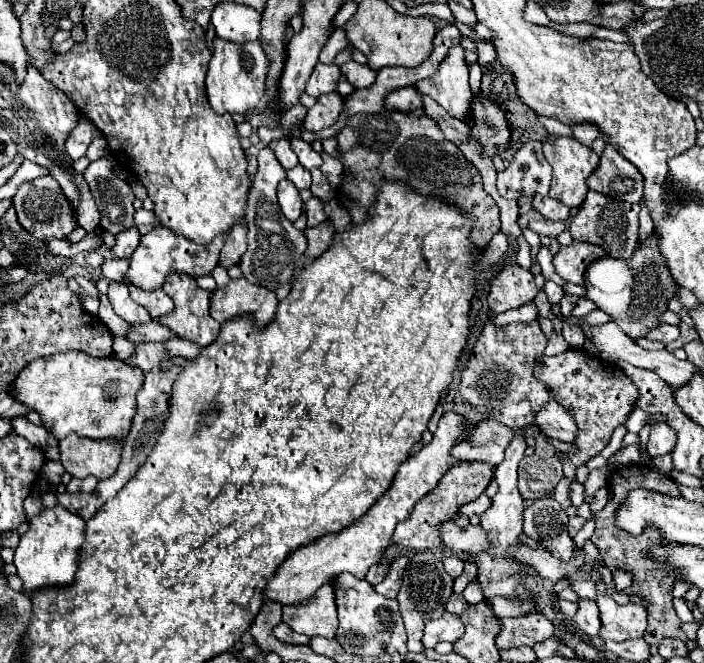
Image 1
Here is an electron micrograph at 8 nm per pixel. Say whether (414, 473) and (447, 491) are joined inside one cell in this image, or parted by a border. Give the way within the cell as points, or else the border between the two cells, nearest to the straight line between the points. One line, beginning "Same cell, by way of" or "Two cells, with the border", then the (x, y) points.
Two cells, with the border (416, 506), (421, 499), (425, 498), (425, 495), (428, 495), (435, 487), (438, 487), (439, 481), (447, 474), (447, 471), (457, 465)

